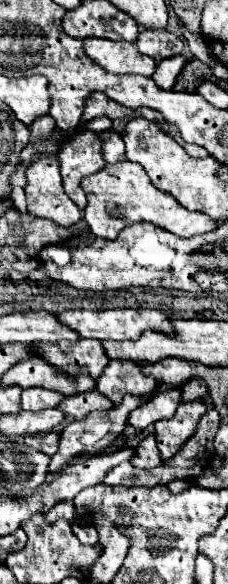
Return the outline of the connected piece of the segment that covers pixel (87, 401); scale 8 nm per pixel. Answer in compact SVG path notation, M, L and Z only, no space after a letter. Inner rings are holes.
M91 391L91 395L73 395L73 397L63 397L59 403L59 409L69 417L69 419L85 419L91 411L97 409L111 409L113 403L105 397L99 395L99 391Z

